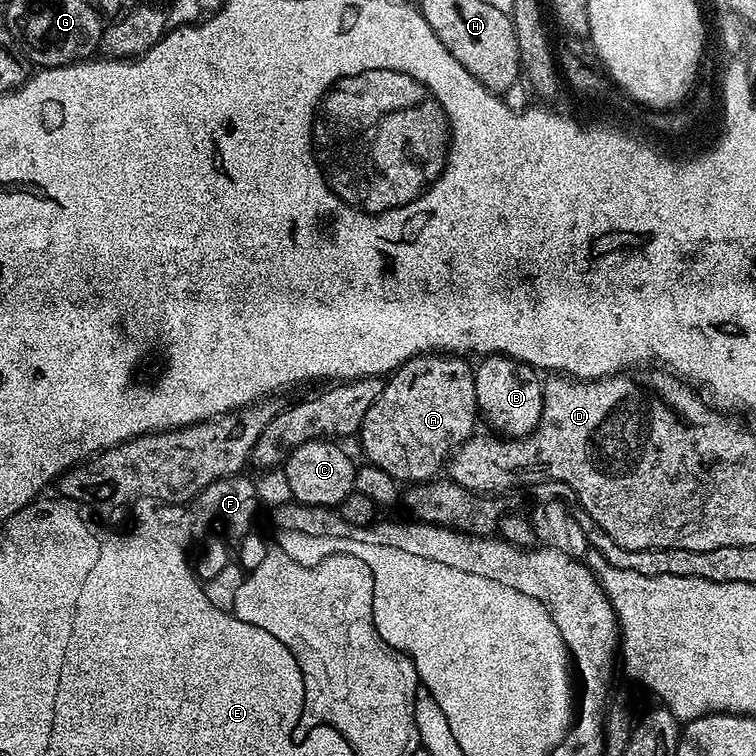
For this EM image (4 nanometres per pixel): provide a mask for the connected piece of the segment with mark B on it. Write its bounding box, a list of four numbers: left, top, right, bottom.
[475,353,544,439]

